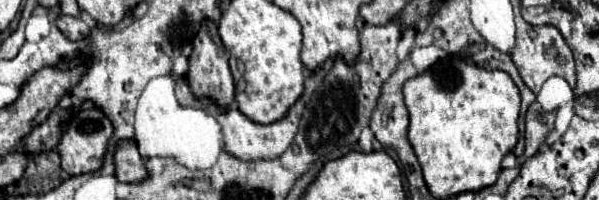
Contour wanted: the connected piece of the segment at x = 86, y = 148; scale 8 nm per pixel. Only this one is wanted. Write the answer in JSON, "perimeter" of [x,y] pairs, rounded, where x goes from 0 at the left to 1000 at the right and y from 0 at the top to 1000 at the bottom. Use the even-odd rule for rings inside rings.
{"perimeter":[[[135,545],[125,565],[112,615],[109,615],[109,665],[98,715],[98,765],[102,765],[102,835],[117,880],[139,875],[139,865],[155,865],[172,835],[172,785],[182,735],[182,695],[189,675],[192,635],[185,595],[172,575],[169,545]]]}

